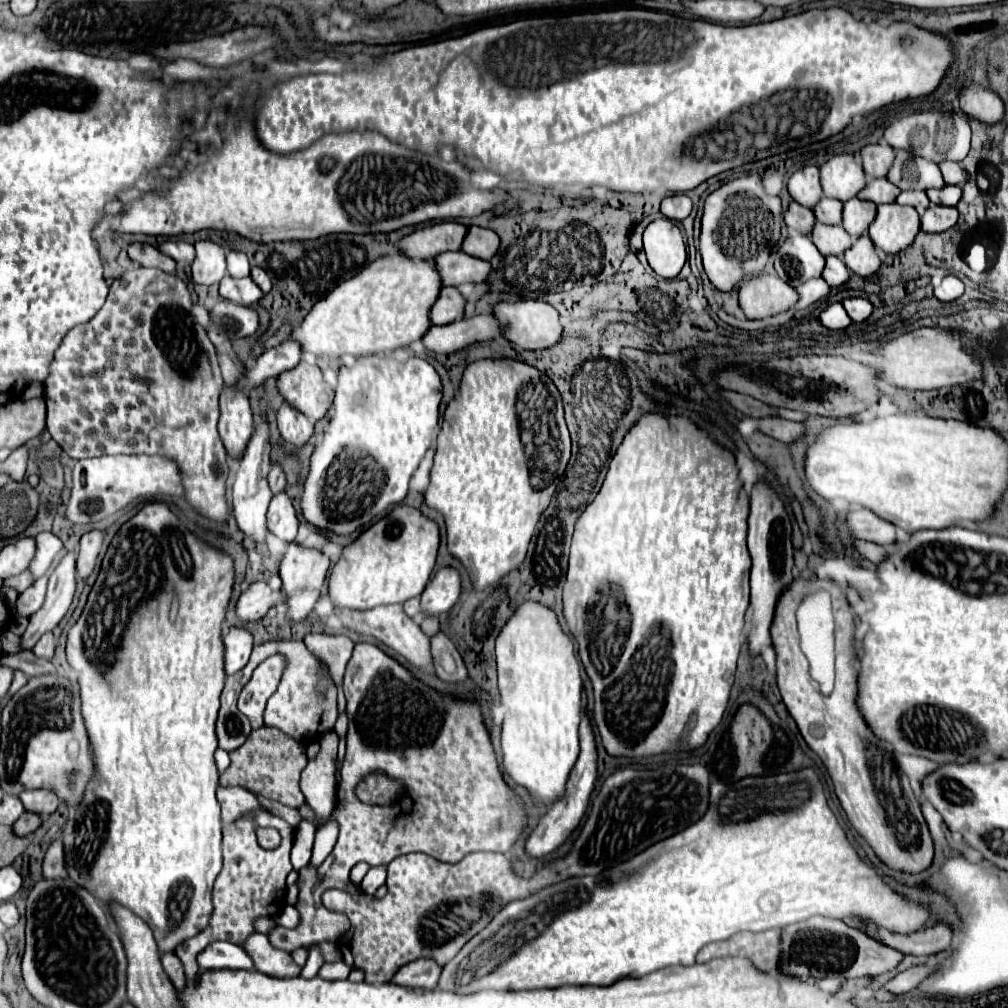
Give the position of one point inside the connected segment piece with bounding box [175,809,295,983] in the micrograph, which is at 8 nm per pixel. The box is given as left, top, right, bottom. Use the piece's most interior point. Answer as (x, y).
(251, 884)

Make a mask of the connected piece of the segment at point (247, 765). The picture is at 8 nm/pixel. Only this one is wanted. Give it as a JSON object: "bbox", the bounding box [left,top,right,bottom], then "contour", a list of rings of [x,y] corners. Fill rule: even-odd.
{"bbox":[219,727,307,807],"contour":[[[261,727],[249,733],[247,741],[229,753],[231,765],[225,769],[221,775],[219,783],[227,787],[243,787],[249,791],[255,791],[267,799],[275,799],[287,807],[299,807],[305,803],[303,793],[299,789],[299,775],[307,765],[307,755],[305,747],[291,737],[283,735],[277,729],[271,727]]]}

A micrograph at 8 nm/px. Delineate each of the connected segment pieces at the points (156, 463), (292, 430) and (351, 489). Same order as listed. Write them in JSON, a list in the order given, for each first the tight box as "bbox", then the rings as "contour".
[{"bbox":[65,455,183,525],"contour":[[[107,455],[107,457],[93,457],[93,459],[81,459],[75,463],[73,473],[71,473],[71,497],[67,501],[67,511],[65,517],[73,525],[87,525],[87,523],[97,523],[101,519],[107,519],[109,515],[125,509],[129,503],[135,499],[153,499],[157,495],[161,497],[177,497],[183,493],[181,487],[181,477],[177,471],[177,465],[165,457],[149,457],[149,455]]]},{"bbox":[277,403,313,449],"contour":[[[283,403],[277,413],[277,425],[283,441],[295,449],[301,449],[313,437],[313,423],[303,413],[291,409],[287,403]]]},{"bbox":[299,357,441,537],"contour":[[[365,357],[353,367],[341,367],[335,389],[335,415],[323,435],[323,445],[317,447],[311,457],[311,471],[299,497],[305,521],[321,531],[343,537],[373,523],[389,509],[403,503],[411,475],[439,433],[439,401],[441,381],[437,371],[425,359],[409,357],[399,363],[379,357]]]}]

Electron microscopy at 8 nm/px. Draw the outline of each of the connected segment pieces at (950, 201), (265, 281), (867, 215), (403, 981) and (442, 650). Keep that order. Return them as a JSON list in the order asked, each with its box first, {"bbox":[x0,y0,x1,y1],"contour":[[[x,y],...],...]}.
[{"bbox":[927,185,961,205],"contour":[[[945,185],[943,189],[929,189],[927,197],[935,205],[957,205],[961,199],[961,187],[959,185]]]},{"bbox":[251,267,271,293],"contour":[[[251,267],[251,279],[261,287],[263,293],[271,291],[271,279],[269,279],[269,275],[261,267]]]},{"bbox":[841,197,877,237],"contour":[[[853,197],[853,199],[843,203],[843,221],[841,221],[841,225],[845,227],[845,231],[851,237],[863,235],[867,231],[869,223],[875,219],[875,213],[877,213],[877,205]]]},{"bbox":[393,959,443,989],"contour":[[[415,959],[407,965],[403,965],[395,977],[393,983],[399,983],[403,987],[421,987],[421,989],[435,989],[439,983],[443,967],[437,965],[433,959]]]},{"bbox":[431,633,467,683],"contour":[[[437,633],[431,639],[431,651],[435,661],[435,671],[441,681],[463,683],[467,679],[467,669],[459,651],[443,633]]]}]

